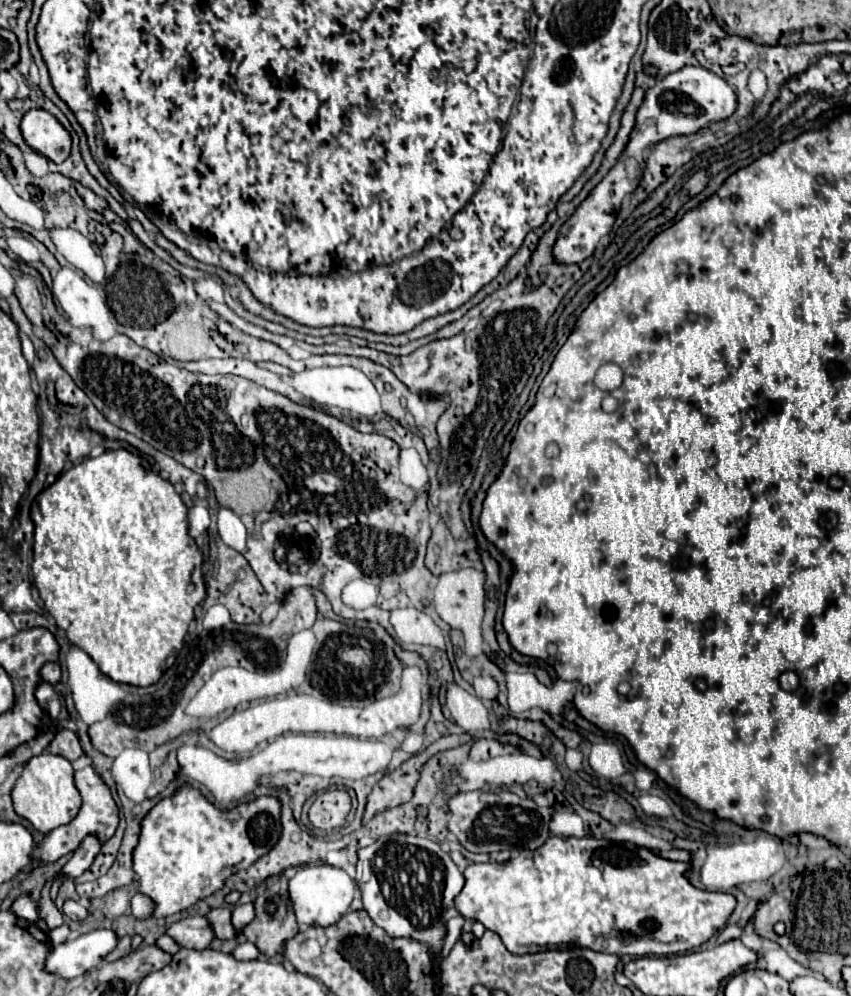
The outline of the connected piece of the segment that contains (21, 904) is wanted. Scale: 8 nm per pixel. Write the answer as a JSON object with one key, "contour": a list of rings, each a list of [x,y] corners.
{"contour":[[[20,896],[14,904],[12,904],[12,912],[28,922],[36,922],[38,920],[38,910],[36,904],[30,900],[30,896]]]}

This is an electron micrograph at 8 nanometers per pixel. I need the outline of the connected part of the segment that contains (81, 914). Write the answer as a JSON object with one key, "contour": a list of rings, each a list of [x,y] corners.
{"contour":[[[66,900],[64,902],[64,910],[62,910],[70,920],[84,920],[86,918],[86,908],[80,904],[80,902],[76,902],[76,900]]]}

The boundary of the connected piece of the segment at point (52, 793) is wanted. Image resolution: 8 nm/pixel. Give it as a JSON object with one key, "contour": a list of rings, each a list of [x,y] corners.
{"contour":[[[40,754],[28,760],[22,776],[16,780],[12,788],[12,802],[18,816],[24,816],[38,832],[50,832],[62,824],[74,820],[80,810],[80,796],[76,804],[76,786],[74,786],[74,770],[72,764],[54,754]]]}

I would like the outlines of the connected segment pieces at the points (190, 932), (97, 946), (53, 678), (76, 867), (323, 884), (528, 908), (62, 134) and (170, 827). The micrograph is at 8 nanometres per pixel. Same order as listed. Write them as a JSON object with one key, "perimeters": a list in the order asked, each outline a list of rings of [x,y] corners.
{"perimeters":[[[[188,916],[178,922],[172,922],[166,930],[170,938],[178,942],[182,948],[194,948],[194,950],[204,950],[208,948],[210,940],[214,938],[212,928],[204,916]]],[[[92,930],[64,944],[52,946],[44,970],[58,978],[70,980],[96,968],[116,946],[112,930]]],[[[48,662],[48,664],[42,666],[40,676],[48,684],[58,684],[58,680],[60,680],[60,666],[56,662]]],[[[86,836],[82,840],[82,844],[74,850],[68,864],[60,870],[60,874],[64,878],[78,878],[80,874],[84,874],[92,866],[98,852],[100,852],[100,842],[94,836]]],[[[314,866],[314,868],[302,868],[296,872],[296,876],[288,882],[288,896],[292,900],[292,908],[296,914],[298,924],[318,924],[318,926],[332,926],[340,920],[340,916],[348,910],[352,898],[356,892],[354,880],[340,870],[332,866]]],[[[548,838],[540,848],[536,850],[522,850],[516,858],[510,858],[508,862],[502,864],[470,864],[464,870],[464,878],[466,884],[462,888],[462,892],[456,896],[454,900],[454,908],[468,920],[468,922],[482,922],[486,930],[496,932],[504,946],[508,948],[508,952],[524,956],[524,954],[532,954],[532,952],[544,952],[548,948],[568,948],[570,944],[580,946],[580,948],[590,948],[594,952],[608,952],[608,954],[630,954],[630,956],[646,956],[646,954],[658,954],[658,956],[668,956],[668,954],[682,954],[688,950],[698,948],[702,942],[710,940],[728,920],[728,916],[732,914],[734,906],[736,906],[736,898],[730,894],[722,894],[722,892],[706,892],[700,888],[694,888],[686,878],[684,878],[684,870],[688,870],[690,864],[684,862],[672,862],[672,860],[664,860],[660,856],[654,856],[650,850],[646,848],[638,848],[638,846],[624,846],[618,842],[608,842],[602,838],[570,838],[570,840],[560,840],[560,838]]],[[[42,108],[28,110],[24,114],[20,132],[24,136],[24,142],[32,150],[36,150],[38,154],[46,156],[56,164],[64,162],[70,156],[70,148],[72,148],[70,134],[50,112]]],[[[180,786],[172,796],[162,798],[142,820],[140,824],[140,838],[132,852],[132,868],[138,876],[136,892],[146,894],[154,902],[154,918],[166,918],[188,906],[194,906],[198,900],[218,892],[230,874],[242,866],[240,862],[246,860],[246,868],[252,866],[258,858],[266,856],[280,838],[280,800],[274,796],[258,796],[252,802],[238,804],[232,810],[218,810],[212,802],[208,802],[202,792],[194,786]]]]}

